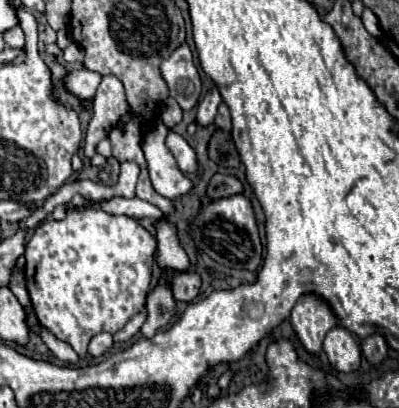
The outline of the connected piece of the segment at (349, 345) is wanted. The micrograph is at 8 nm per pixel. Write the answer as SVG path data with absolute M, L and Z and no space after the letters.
M341 325L333 327L325 341L323 341L323 351L327 353L329 363L339 369L339 371L357 371L361 365L361 351L359 351L359 343L355 341L355 337Z

